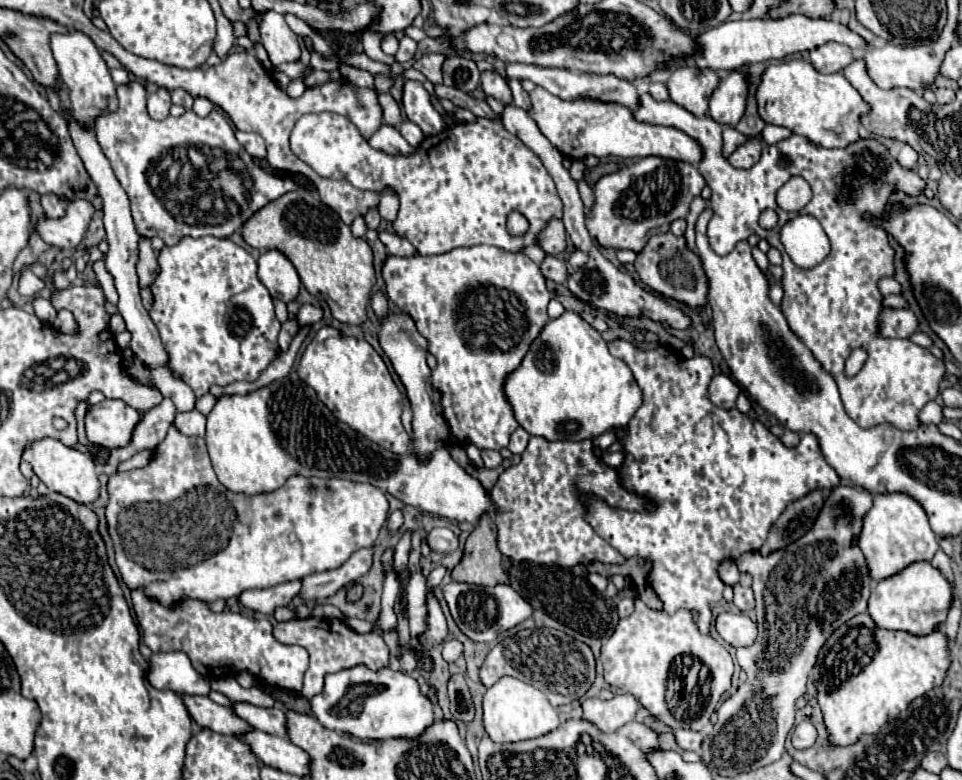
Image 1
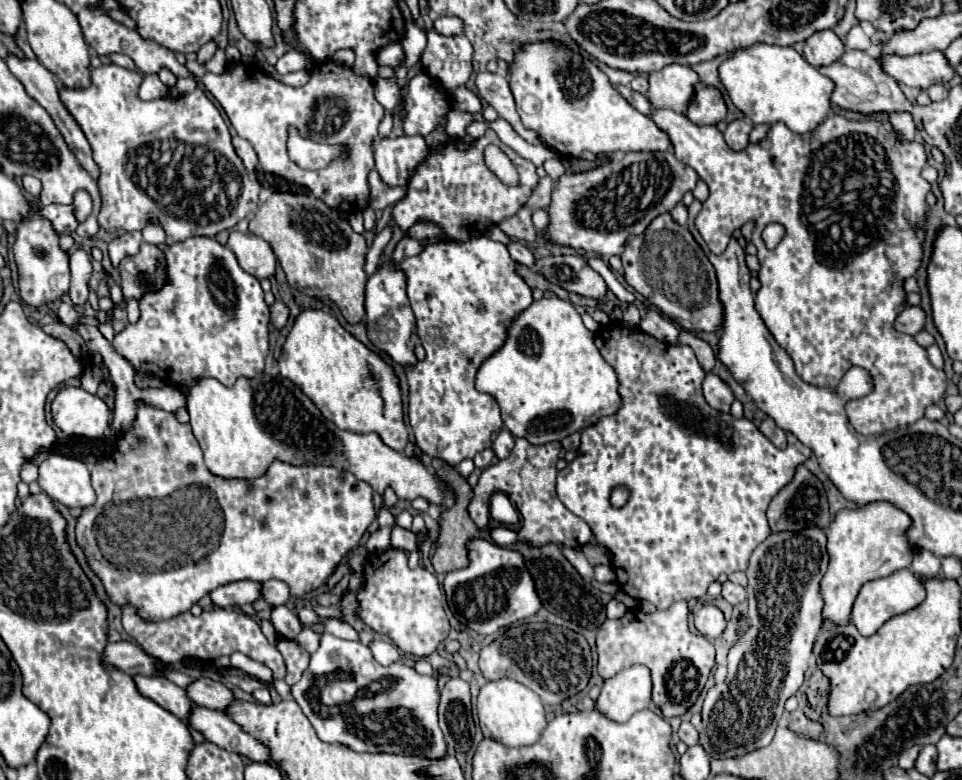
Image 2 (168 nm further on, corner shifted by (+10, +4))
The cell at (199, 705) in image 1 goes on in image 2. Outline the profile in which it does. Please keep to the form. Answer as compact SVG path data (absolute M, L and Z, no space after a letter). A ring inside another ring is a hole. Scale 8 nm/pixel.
M134 676L134 682L144 696L152 698L154 702L158 702L162 708L166 708L168 712L172 712L180 720L188 720L190 714L194 712L194 704L192 704L192 700L188 700L186 690L172 684L168 678Z

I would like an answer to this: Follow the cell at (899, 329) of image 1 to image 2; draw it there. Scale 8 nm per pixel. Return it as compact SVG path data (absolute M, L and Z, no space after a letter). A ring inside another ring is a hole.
M906 306L894 320L894 328L910 336L920 332L922 326L924 326L924 310L920 306Z

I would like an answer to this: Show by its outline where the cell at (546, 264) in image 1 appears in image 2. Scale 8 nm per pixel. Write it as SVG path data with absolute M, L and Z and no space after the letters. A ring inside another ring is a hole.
M512 242L510 246L508 246L508 252L510 252L510 256L518 262L518 264L524 264L524 266L528 266L528 268L532 268L534 266L534 262L536 262L536 258L534 258L534 254L528 250L528 246L524 246L522 242Z

